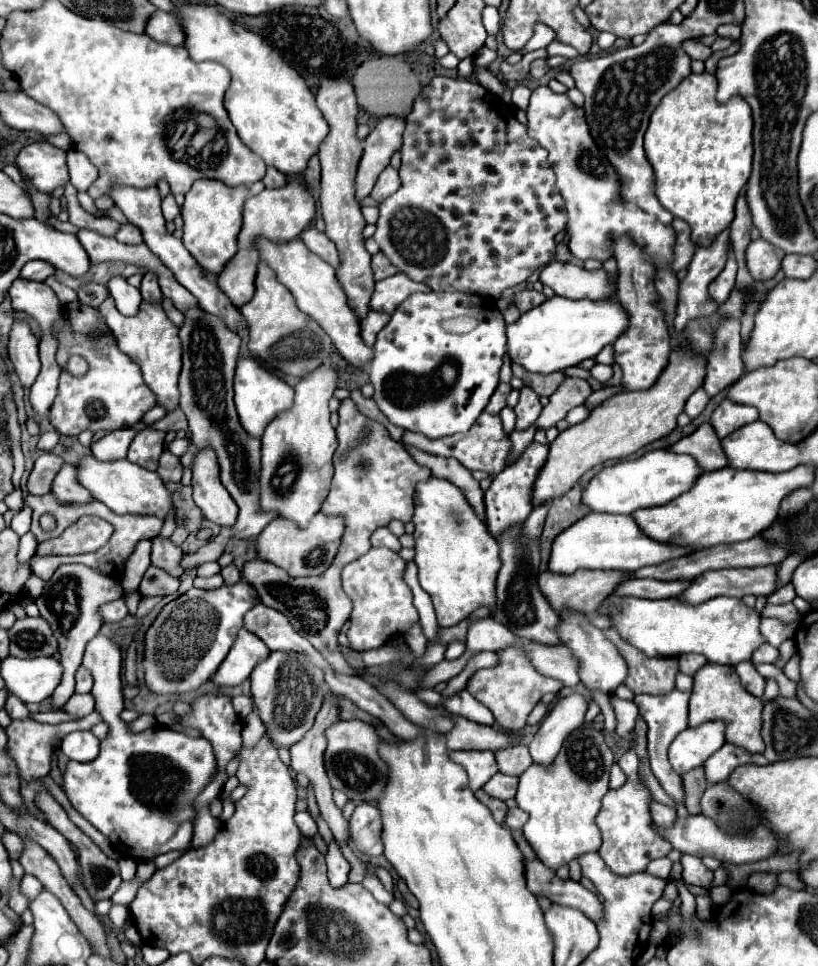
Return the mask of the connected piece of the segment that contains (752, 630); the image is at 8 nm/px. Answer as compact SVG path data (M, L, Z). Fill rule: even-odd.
M719 596L697 606L689 606L685 602L679 602L677 598L627 598L615 600L615 604L617 608L605 614L613 618L621 638L647 656L679 656L677 652L697 652L703 654L709 662L737 666L739 662L751 660L751 654L767 642L765 636L759 632L761 614L755 608L745 606L739 598Z

